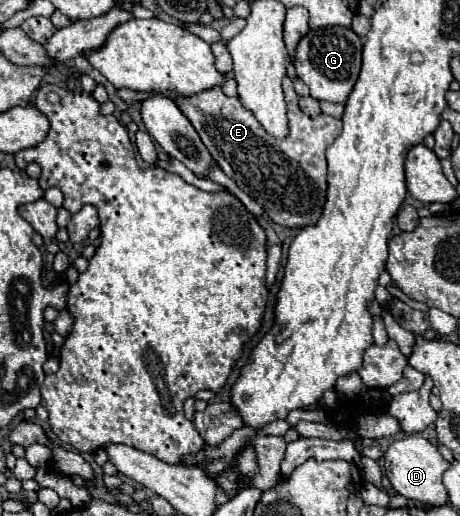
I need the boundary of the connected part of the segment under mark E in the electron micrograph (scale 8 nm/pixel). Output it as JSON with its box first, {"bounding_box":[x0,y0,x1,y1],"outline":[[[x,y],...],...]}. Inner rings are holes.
{"bounding_box":[176,76,342,228],"outline":[[[288,76],[284,78],[282,88],[286,94],[290,126],[290,134],[282,140],[266,134],[254,114],[248,112],[238,98],[228,98],[220,88],[210,88],[194,98],[178,96],[176,102],[224,174],[228,174],[250,198],[254,198],[276,224],[304,228],[314,224],[322,214],[328,188],[324,152],[342,132],[342,122],[326,114],[316,118],[302,114],[298,108],[298,96]]]}

